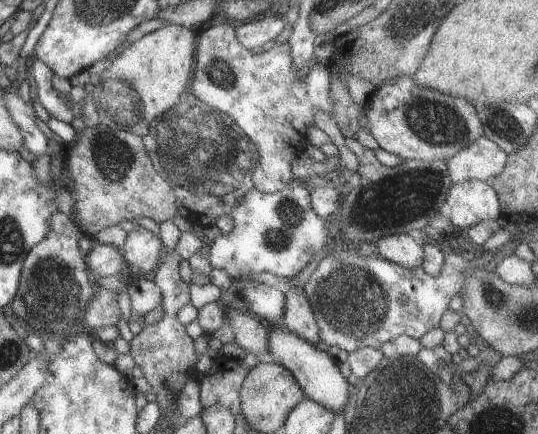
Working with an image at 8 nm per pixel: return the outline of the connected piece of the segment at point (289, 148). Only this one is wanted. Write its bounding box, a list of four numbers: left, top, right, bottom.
[187,24,329,193]

